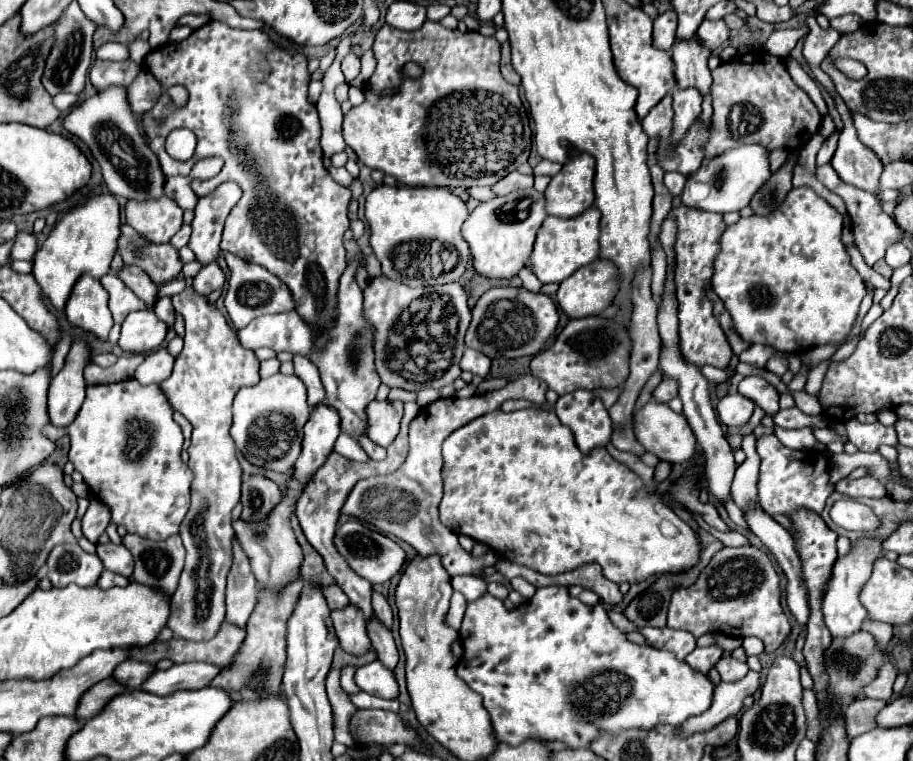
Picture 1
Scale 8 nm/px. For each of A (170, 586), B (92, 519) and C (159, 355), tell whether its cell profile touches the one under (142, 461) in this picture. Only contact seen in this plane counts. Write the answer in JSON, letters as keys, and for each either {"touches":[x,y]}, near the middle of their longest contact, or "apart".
{"A":{"touches":[152,539]},"B":{"touches":[106,505]},"C":{"touches":[143,383]}}

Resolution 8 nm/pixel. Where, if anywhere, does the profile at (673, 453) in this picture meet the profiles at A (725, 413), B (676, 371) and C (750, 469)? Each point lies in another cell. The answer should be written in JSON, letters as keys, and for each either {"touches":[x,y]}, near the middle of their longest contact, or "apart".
{"A":"apart","B":{"touches":[692,430]},"C":"apart"}

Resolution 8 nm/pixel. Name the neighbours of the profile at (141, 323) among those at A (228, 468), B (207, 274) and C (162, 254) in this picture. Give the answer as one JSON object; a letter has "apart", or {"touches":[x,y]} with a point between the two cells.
{"A":"apart","B":"apart","C":"apart"}

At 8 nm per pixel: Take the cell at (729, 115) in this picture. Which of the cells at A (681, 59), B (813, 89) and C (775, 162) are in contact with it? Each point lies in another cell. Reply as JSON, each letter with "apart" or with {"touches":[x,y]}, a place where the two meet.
{"A":{"touches":[712,81]},"B":{"touches":[801,88]},"C":{"touches":[781,147]}}

